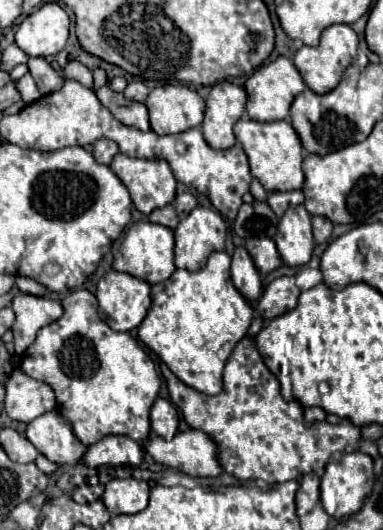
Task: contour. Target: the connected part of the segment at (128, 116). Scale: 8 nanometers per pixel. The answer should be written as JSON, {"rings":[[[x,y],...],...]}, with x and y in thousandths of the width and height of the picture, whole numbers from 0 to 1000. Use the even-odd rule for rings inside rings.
{"rings":[[[285,158],[258,166],[253,181],[311,230],[332,238],[352,238],[358,245],[373,245],[373,249],[389,245],[384,200],[373,192],[342,192],[337,185],[321,181],[321,174],[300,174]]]}

